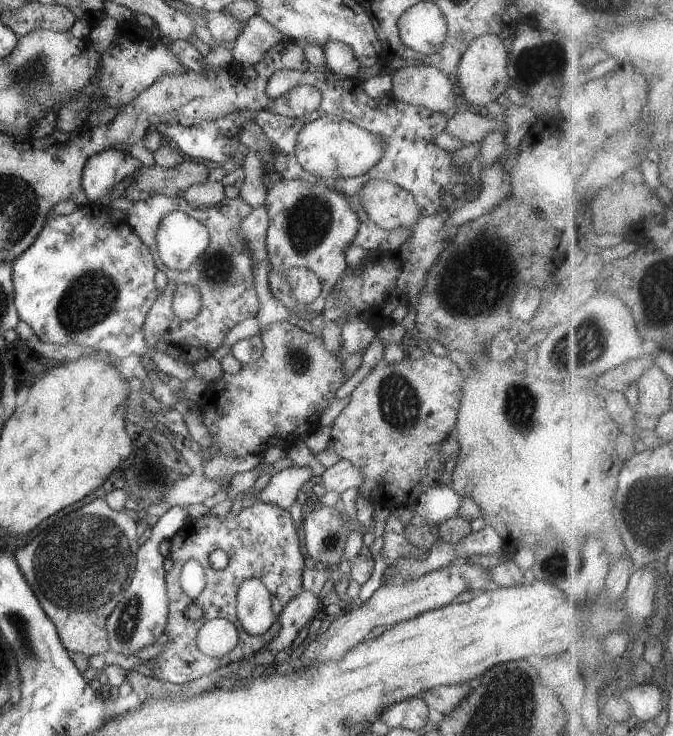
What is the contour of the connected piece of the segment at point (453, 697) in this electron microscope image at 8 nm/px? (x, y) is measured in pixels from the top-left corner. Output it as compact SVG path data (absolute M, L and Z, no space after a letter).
M466 682L461 685L440 685L423 691L418 698L424 699L430 709L445 717L469 695L470 690Z

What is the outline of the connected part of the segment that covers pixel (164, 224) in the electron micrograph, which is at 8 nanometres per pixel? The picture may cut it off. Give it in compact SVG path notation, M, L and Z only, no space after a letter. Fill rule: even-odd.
M172 211L160 220L156 240L160 260L177 271L188 270L210 242L204 224L180 211Z

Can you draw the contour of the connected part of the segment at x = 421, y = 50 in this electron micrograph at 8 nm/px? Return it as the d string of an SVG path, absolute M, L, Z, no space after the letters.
M428 1L405 10L398 28L402 44L422 55L436 54L448 34L445 14Z

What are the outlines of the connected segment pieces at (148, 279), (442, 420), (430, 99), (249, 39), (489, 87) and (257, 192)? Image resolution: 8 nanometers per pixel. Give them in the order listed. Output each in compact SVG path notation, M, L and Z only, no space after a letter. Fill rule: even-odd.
M90 204L77 208L69 215L48 218L36 240L11 264L13 301L19 319L34 330L33 334L41 342L63 345L72 342L120 360L130 354L137 354L140 358L146 355L154 360L158 370L170 377L176 376L184 384L196 374L193 365L152 350L143 333L146 315L159 295L154 283L157 268L152 252L125 220L110 218L110 209L110 206Z
M432 352L418 360L405 357L400 364L381 360L351 392L350 403L341 411L329 428L331 439L326 449L332 449L340 458L361 470L363 481L360 493L376 508L400 509L416 504L418 497L430 487L448 486L442 481L444 456L442 442L454 430L459 406L463 397L465 376L449 357L439 357Z
M400 65L391 77L391 96L403 103L424 107L431 111L446 113L453 105L459 105L459 97L454 94L454 81L440 69L426 65Z
M254 15L243 26L234 41L231 53L236 66L256 64L267 50L284 40L283 34L274 28L262 15Z
M494 35L479 36L471 42L456 69L456 83L461 90L461 99L466 99L472 106L486 107L504 94L510 85L507 71L509 53L503 45L503 39Z
M249 152L242 168L245 170L245 178L238 190L239 196L254 209L264 205L268 189L266 188L266 172L264 172L260 157Z

